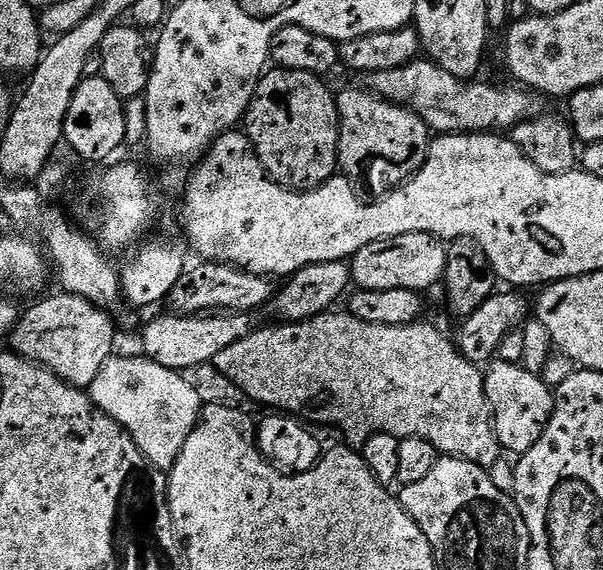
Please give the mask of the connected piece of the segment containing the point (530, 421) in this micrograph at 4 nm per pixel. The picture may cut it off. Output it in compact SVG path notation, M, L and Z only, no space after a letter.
M493 361L484 370L486 400L492 409L492 423L496 425L496 435L501 447L512 456L530 452L534 444L546 432L546 426L556 407L553 387L544 383L541 375L524 369L514 362Z

